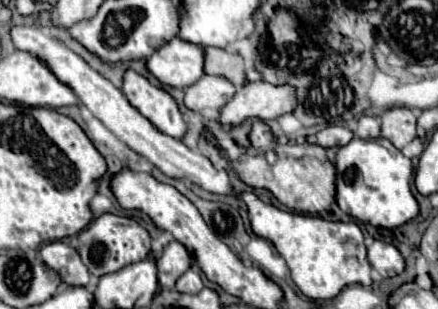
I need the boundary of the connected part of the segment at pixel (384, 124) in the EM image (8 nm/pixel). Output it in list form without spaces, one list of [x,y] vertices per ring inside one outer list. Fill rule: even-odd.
[[[389,109],[381,115],[381,137],[403,149],[417,137],[417,119],[409,109]]]

